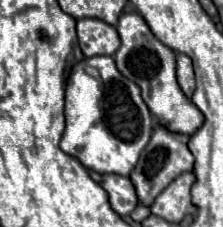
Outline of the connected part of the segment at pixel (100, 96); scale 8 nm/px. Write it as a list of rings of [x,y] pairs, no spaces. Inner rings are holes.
[[[90,57],[80,61],[68,81],[66,87],[66,131],[62,135],[62,151],[76,157],[86,169],[92,169],[96,173],[116,173],[116,175],[130,175],[130,171],[134,169],[142,149],[148,145],[150,135],[154,131],[152,125],[152,115],[148,113],[148,107],[144,105],[142,97],[140,97],[140,87],[132,81],[128,81],[118,69],[112,57]],[[86,65],[98,69],[100,79],[88,75],[84,69]]]

